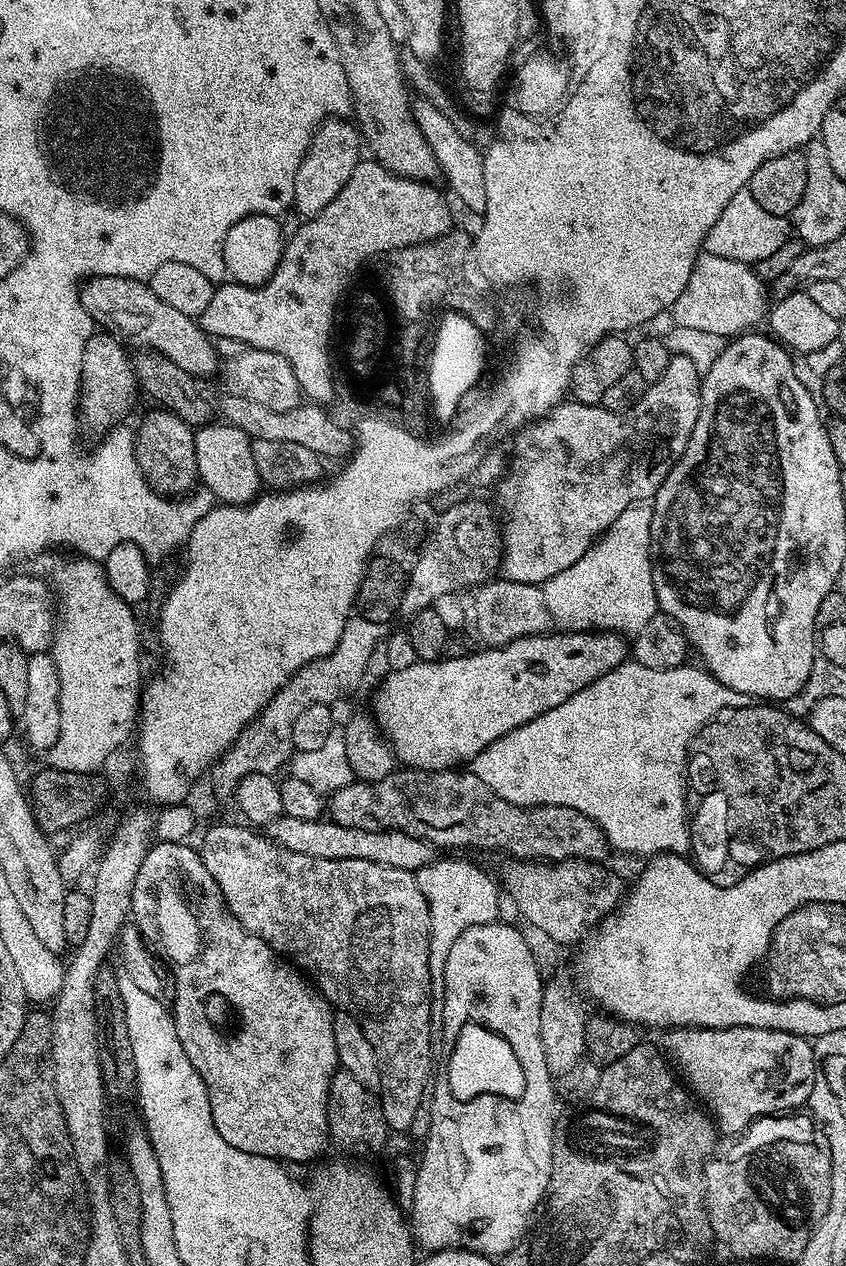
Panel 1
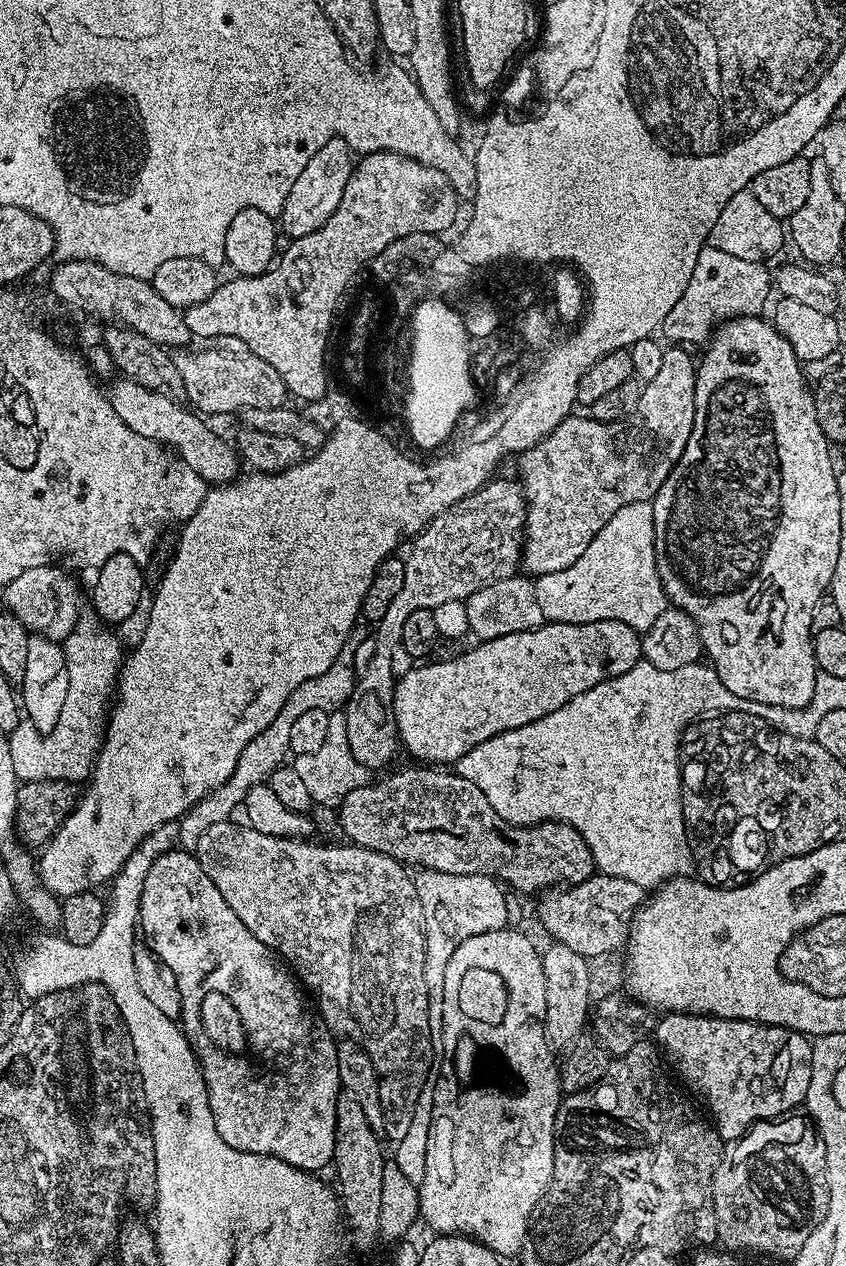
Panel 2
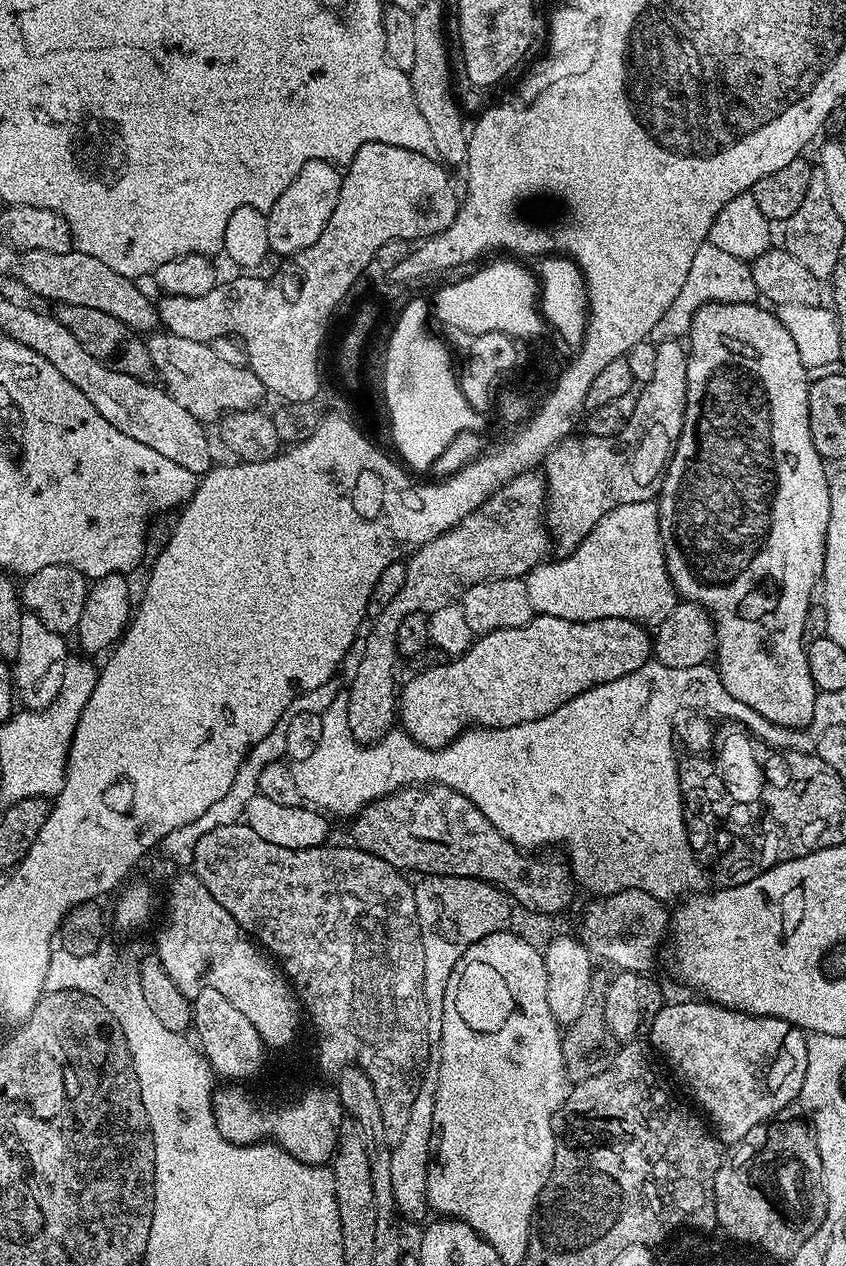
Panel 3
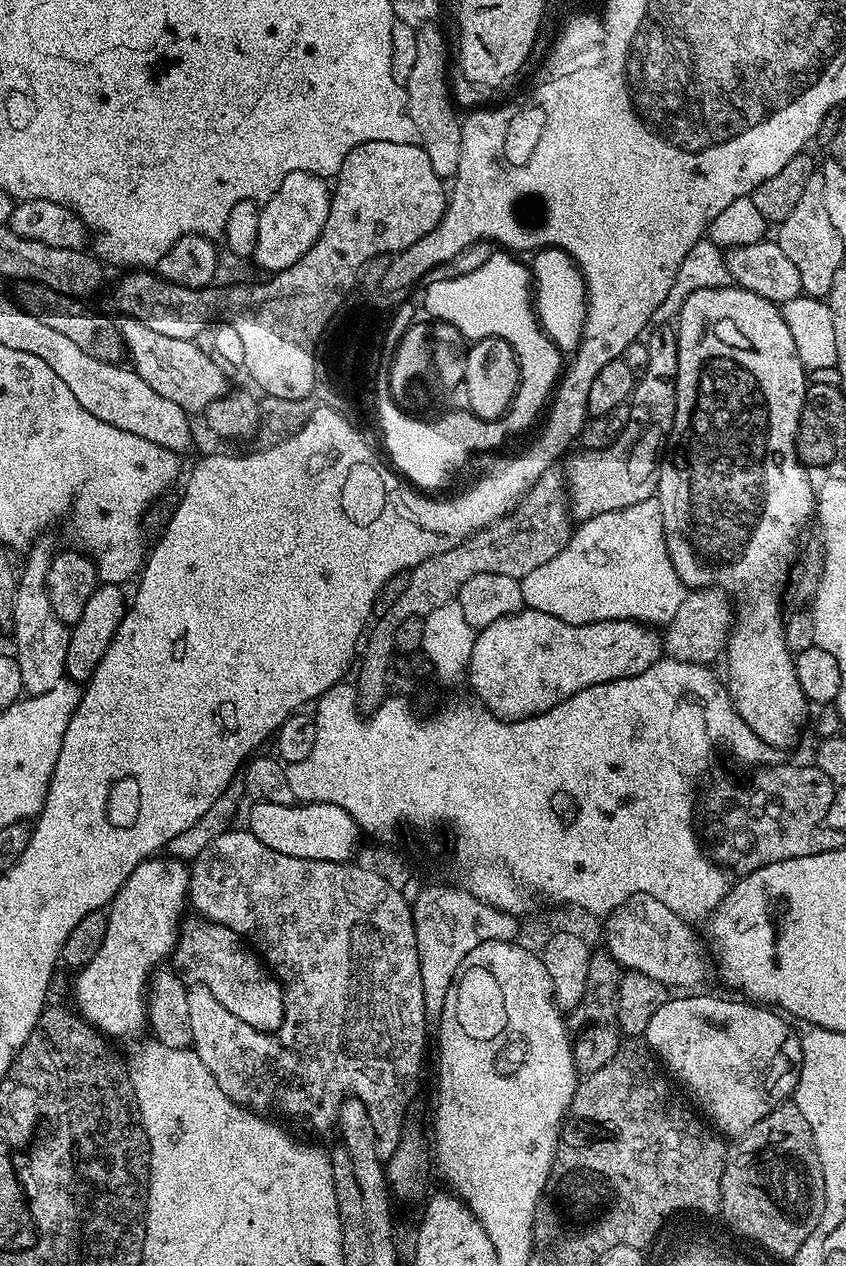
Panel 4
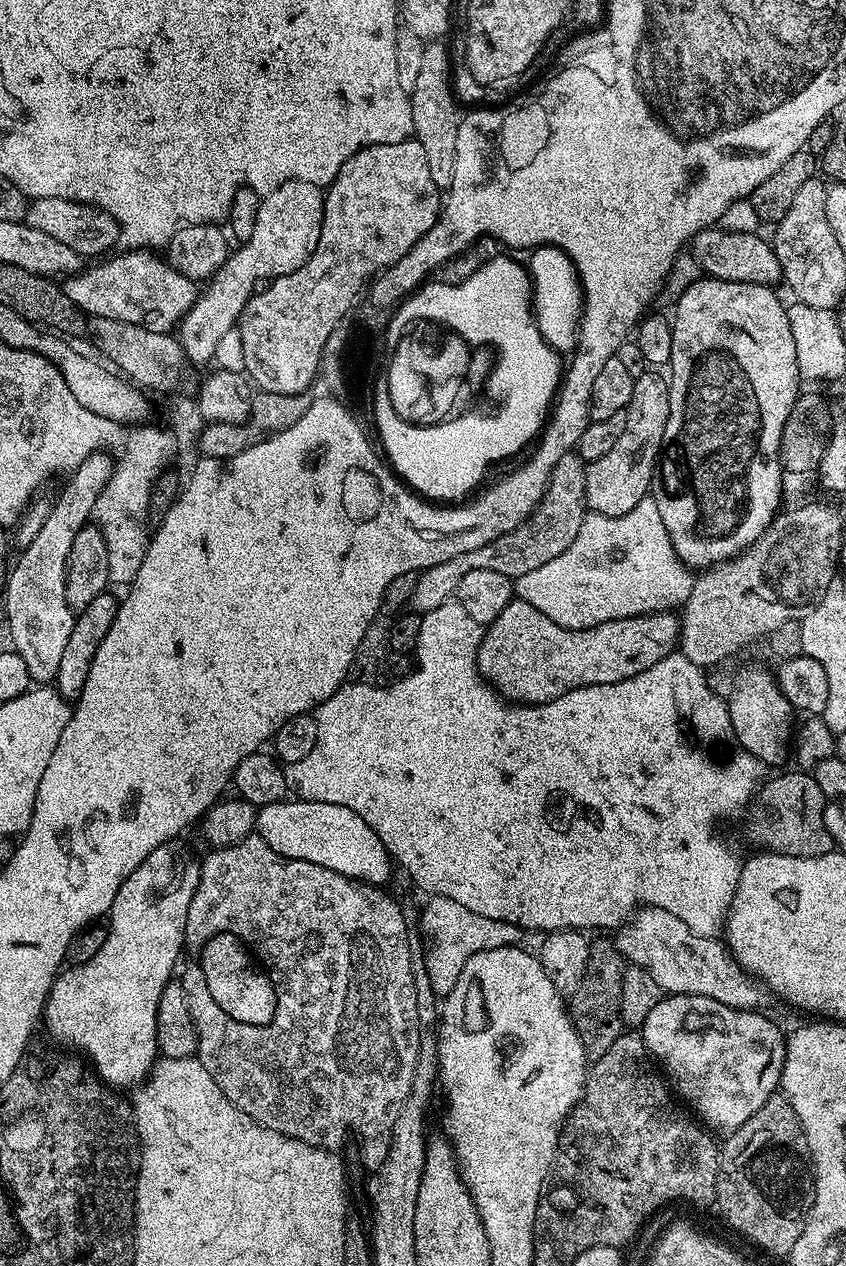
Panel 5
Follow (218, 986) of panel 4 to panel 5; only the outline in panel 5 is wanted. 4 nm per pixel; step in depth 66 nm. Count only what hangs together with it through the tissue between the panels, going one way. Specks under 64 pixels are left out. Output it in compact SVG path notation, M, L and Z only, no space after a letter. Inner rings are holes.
M223 932L211 936L199 949L198 955L203 987L210 990L217 1009L223 1015L247 1024L269 1024L272 1021L276 1009L274 986L267 971L261 970L254 963L253 953L243 940Z

